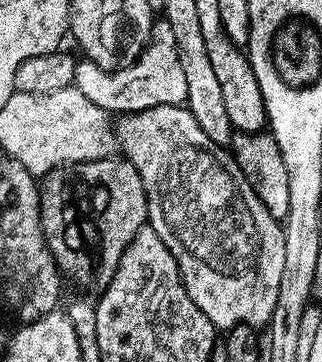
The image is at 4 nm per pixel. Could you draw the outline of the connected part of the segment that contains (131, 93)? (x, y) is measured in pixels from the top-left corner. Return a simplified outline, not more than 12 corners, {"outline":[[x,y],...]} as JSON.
{"outline":[[163,19],[140,58],[76,62],[74,84],[110,115],[184,105],[186,74]]}

